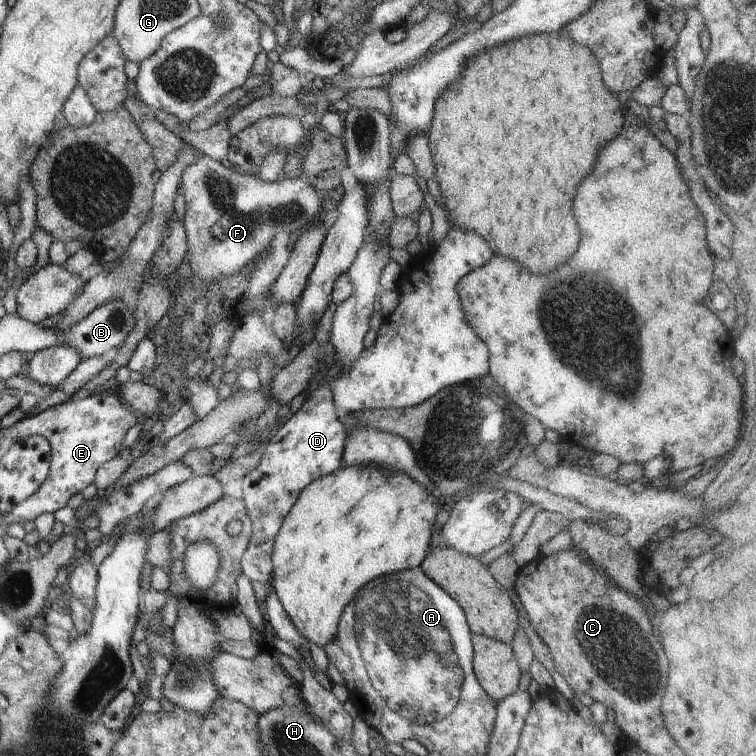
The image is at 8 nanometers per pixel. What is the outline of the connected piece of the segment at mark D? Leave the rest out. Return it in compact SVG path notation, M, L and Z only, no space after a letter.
M324 366L320 372L316 372L310 378L309 387L303 391L306 394L306 401L298 412L292 413L291 418L269 438L260 464L243 479L243 499L251 518L253 531L250 544L248 544L244 556L241 558L241 567L243 573L250 580L258 580L264 584L272 576L272 553L276 535L282 524L284 524L286 515L292 510L302 489L306 488L310 482L314 482L327 474L332 474L332 472L341 468L340 462L343 459L344 440L347 438L347 433L337 414L334 400L332 400L332 388L330 388L329 382L326 382L325 376L330 367Z

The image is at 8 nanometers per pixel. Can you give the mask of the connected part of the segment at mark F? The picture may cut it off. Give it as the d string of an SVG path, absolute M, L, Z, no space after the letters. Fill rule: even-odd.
M202 154L202 156L192 164L192 166L188 166L188 170L184 170L184 172L182 172L180 190L184 192L184 198L186 200L186 213L183 220L184 228L187 232L188 248L186 250L186 254L189 255L189 259L186 264L189 265L189 268L192 271L192 277L200 276L204 282L212 282L212 280L216 280L216 278L220 278L220 276L222 276L222 278L226 278L226 276L228 276L231 280L235 273L240 272L240 270L248 266L248 264L256 264L256 256L262 256L268 250L272 249L270 244L272 244L272 240L274 240L277 234L280 232L292 233L294 230L304 228L304 226L309 227L316 221L321 210L328 206L328 203L323 202L322 194L316 192L316 188L312 188L304 178L285 178L282 181L276 180L276 182L268 182L268 180L258 178L257 175L246 174L242 173L240 170L236 170L235 168L224 167L220 161L214 160L214 158L204 154Z

